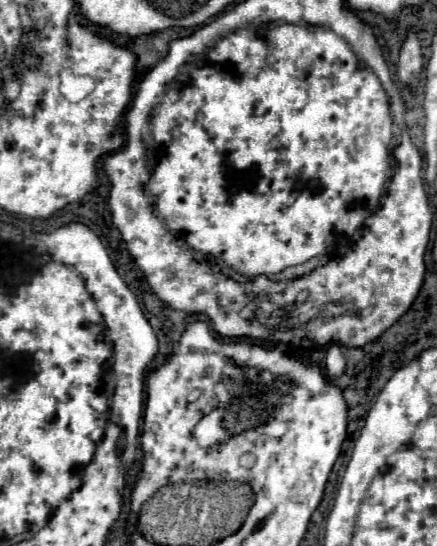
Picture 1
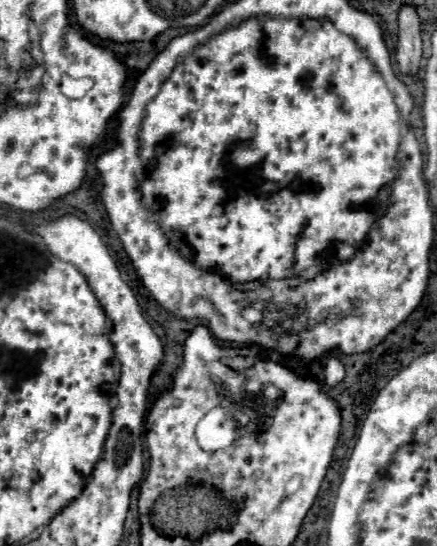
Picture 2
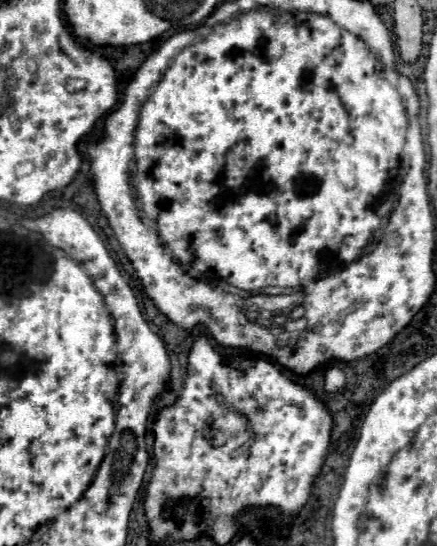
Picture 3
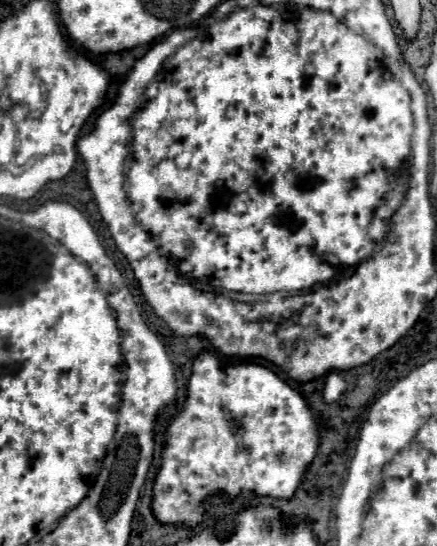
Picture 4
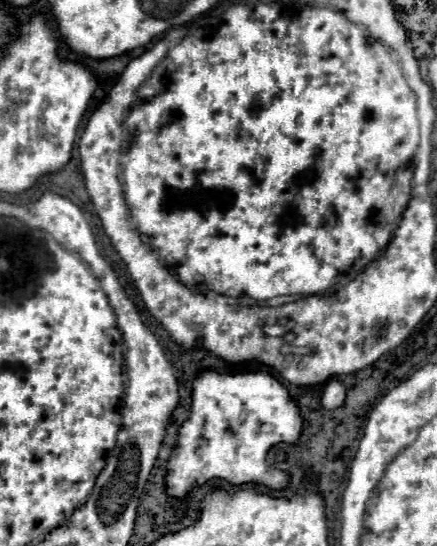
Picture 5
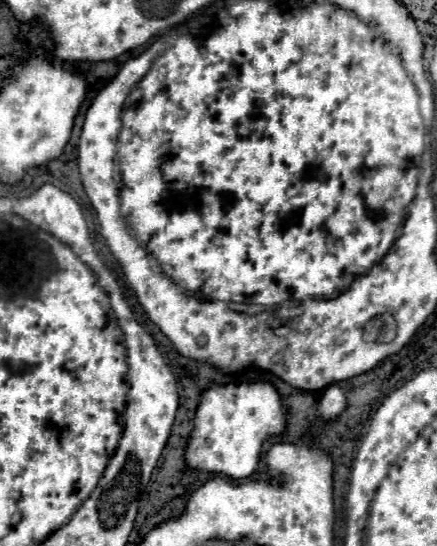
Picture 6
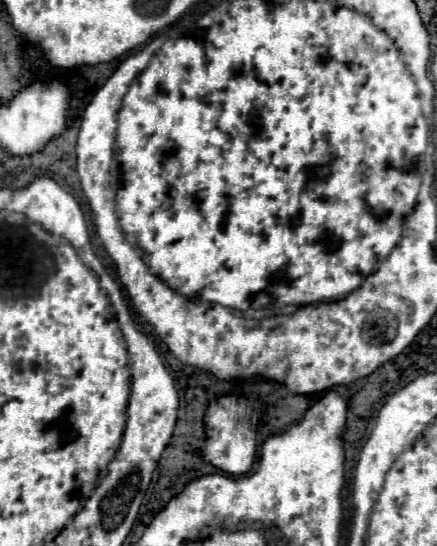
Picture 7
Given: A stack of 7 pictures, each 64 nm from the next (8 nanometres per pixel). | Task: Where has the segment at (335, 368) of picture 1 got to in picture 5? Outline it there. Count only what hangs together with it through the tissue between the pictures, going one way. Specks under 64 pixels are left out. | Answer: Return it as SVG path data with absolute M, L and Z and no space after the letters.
M332 378L326 386L324 386L324 394L322 394L322 406L326 410L336 410L344 404L344 398L346 398L346 388L340 380Z

